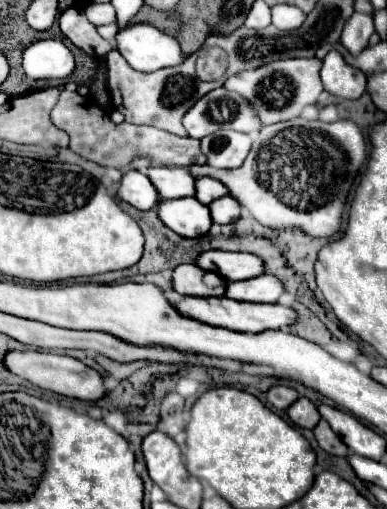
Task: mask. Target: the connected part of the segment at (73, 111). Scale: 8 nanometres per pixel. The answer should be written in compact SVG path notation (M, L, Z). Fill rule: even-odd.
M61 92L57 106L51 110L51 122L69 134L73 152L105 168L119 168L127 172L135 158L149 158L153 166L193 166L207 162L199 150L199 140L189 136L181 138L151 126L133 126L127 122L113 124L107 110L103 110L91 96L79 96L77 92Z

